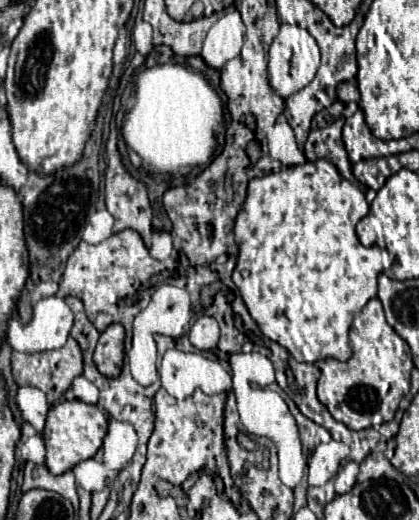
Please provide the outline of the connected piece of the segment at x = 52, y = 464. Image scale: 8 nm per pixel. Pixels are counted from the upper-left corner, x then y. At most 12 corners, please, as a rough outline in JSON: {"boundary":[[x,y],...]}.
{"boundary":[[63,400],[47,414],[47,468],[93,458],[107,434],[99,406]]}

